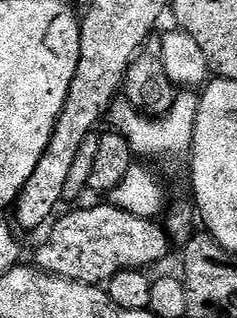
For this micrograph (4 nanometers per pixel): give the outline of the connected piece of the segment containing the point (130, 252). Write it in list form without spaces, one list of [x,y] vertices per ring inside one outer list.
[[[110,202],[97,204],[94,208],[77,208],[48,229],[49,237],[37,248],[36,267],[50,276],[104,285],[119,270],[144,269],[145,264],[157,264],[168,254],[171,237],[156,223],[156,219],[137,217]]]

